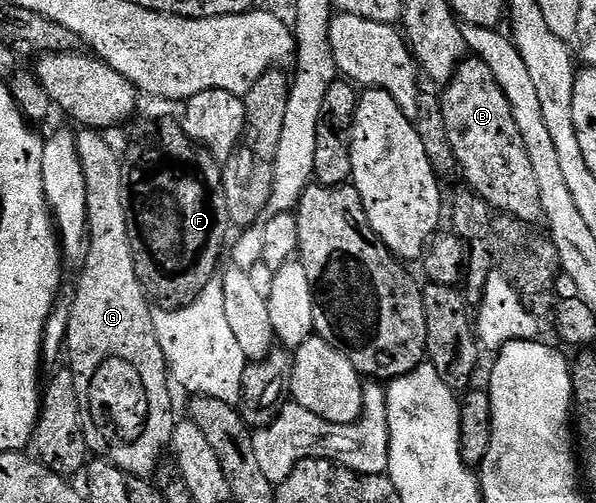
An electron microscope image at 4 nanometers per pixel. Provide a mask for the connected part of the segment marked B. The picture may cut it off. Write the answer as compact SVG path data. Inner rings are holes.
M474 57L464 59L455 70L455 76L442 88L441 94L445 133L449 133L449 145L455 154L458 170L463 170L463 175L467 178L464 179L466 186L476 191L496 212L512 215L532 225L538 224L543 206L541 193L537 189L537 176L533 174L529 153L525 153L521 129L517 129L517 121L513 121L513 109L509 109L509 101L505 93L501 93L501 85L497 85L497 77L493 77L489 65Z

